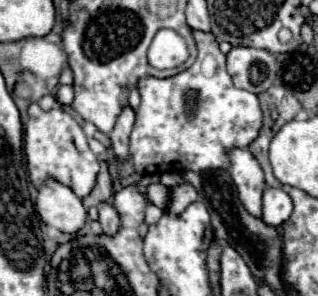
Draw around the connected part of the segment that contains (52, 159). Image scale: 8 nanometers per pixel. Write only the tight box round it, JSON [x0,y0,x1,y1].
[23,104,99,198]

